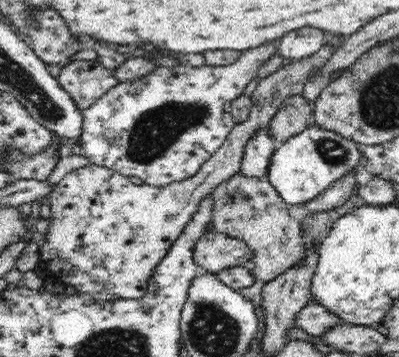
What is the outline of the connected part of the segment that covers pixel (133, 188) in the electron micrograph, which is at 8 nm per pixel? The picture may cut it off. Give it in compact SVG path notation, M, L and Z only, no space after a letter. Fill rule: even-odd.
M342 35L328 36L326 43L311 56L302 60L292 61L281 66L273 74L261 80L251 96L251 111L248 118L240 124L234 124L228 138L218 151L200 167L194 176L186 180L170 183L164 186L154 186L146 183L136 185L127 176L111 168L89 164L68 173L53 187L49 194L48 206L45 212L50 218L48 230L45 233L45 243L39 246L40 261L37 265L45 283L74 286L76 292L86 292L95 299L139 299L148 292L147 280L159 260L164 258L168 249L183 233L185 224L191 220L200 200L212 194L215 188L231 176L238 174L243 160L246 143L260 130L267 130L269 122L276 114L284 99L302 94L304 86L316 68L328 63L333 53L343 44L346 37Z

